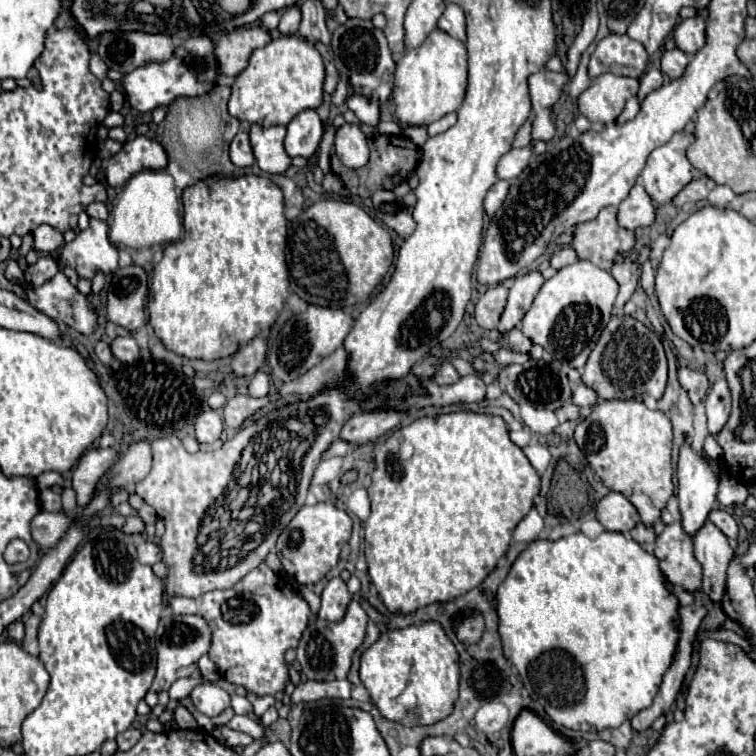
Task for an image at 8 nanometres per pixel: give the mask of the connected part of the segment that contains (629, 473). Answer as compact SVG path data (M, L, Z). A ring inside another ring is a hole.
M601 400L575 428L575 442L585 452L589 466L609 490L623 494L637 508L645 526L659 518L675 490L671 438L669 418L637 400Z

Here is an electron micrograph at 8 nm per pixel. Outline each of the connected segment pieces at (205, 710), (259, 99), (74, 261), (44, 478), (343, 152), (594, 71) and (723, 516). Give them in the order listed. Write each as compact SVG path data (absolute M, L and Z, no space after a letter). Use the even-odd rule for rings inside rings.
M199 684L191 690L189 696L195 708L209 718L219 716L225 708L229 708L229 694L215 684Z
M281 36L251 54L249 66L237 76L229 98L229 114L259 126L287 126L293 116L323 102L325 68L313 44L299 36Z
M91 218L87 230L79 232L71 244L65 244L59 260L75 268L81 278L93 278L97 270L109 274L117 270L117 248L109 242L109 226L103 220Z
M43 472L41 476L35 478L37 480L37 488L51 488L51 486L63 486L63 478L59 472Z
M343 124L335 134L335 154L347 168L361 168L369 162L367 136L355 124Z
M609 34L603 38L589 60L589 78L611 72L617 76L639 78L647 68L647 52L641 42L631 40L627 34Z
M723 508L711 510L711 512L709 512L709 520L711 520L731 542L737 540L737 522L735 522L735 518L733 518L727 510L723 510Z

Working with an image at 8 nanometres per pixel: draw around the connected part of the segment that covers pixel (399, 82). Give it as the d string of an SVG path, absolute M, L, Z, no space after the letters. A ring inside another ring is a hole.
M433 30L427 40L397 62L393 102L395 116L403 124L427 126L449 112L457 112L467 88L467 52L465 44L443 30Z

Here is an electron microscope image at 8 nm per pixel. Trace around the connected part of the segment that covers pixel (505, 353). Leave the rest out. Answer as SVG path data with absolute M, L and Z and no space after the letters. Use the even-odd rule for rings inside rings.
M501 348L501 350L497 350L497 352L493 354L493 358L495 358L495 362L497 362L497 364L501 364L501 366L509 366L509 364L523 364L523 362L527 360L527 356L517 354L517 352L509 350L509 348Z

